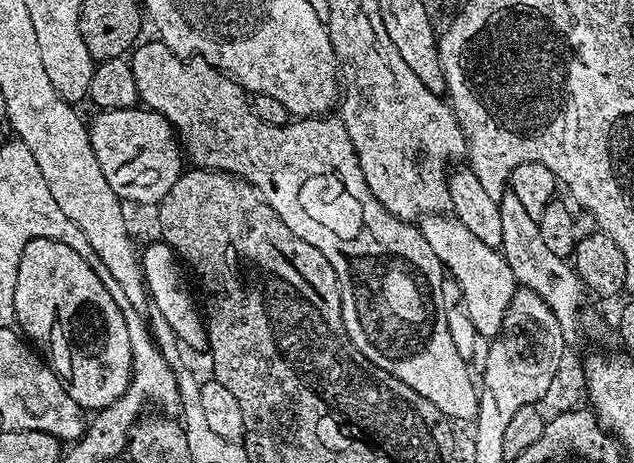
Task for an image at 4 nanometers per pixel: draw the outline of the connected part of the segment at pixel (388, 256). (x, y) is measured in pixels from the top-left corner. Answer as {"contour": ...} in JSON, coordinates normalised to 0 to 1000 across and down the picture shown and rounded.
{"contour":[[[240,82],[235,95],[227,93],[216,93],[205,121],[211,173],[215,173],[219,194],[219,214],[224,218],[226,231],[256,246],[256,255],[262,255],[271,266],[292,339],[311,363],[338,363],[350,371],[369,371],[375,380],[383,380],[386,389],[393,389],[416,421],[416,434],[426,445],[432,445],[432,454],[442,464],[445,479],[451,479],[451,488],[457,488],[457,497],[464,497],[464,505],[470,505],[470,514],[483,514],[483,523],[489,523],[489,531],[495,531],[502,540],[508,540],[508,549],[514,549],[521,575],[527,575],[527,592],[533,592],[533,618],[539,635],[539,695],[546,704],[549,737],[577,775],[590,782],[590,790],[621,808],[621,816],[640,825],[640,834],[647,834],[647,842],[659,842],[659,851],[666,851],[666,860],[685,868],[685,877],[691,877],[691,886],[697,886],[700,898],[719,911],[724,907],[749,909],[756,892],[757,849],[752,823],[749,819],[744,823],[744,803],[738,797],[740,780],[729,765],[722,765],[722,756],[716,747],[716,730],[710,730],[707,657],[703,646],[700,648],[699,622],[700,605],[703,607],[703,581],[685,549],[685,540],[678,540],[678,523],[672,523],[661,490],[655,482],[631,475],[618,462],[580,406],[571,359],[565,350],[565,333],[558,324],[558,307],[547,281],[539,274],[535,248],[513,246],[467,255],[459,261],[457,272],[413,263],[413,255],[407,255],[407,246],[397,233],[393,201],[386,199],[366,166],[347,156],[338,143],[331,143],[322,130],[276,121],[249,82]]]}

